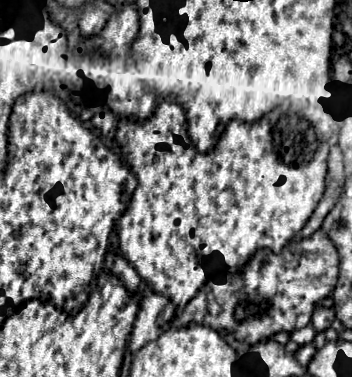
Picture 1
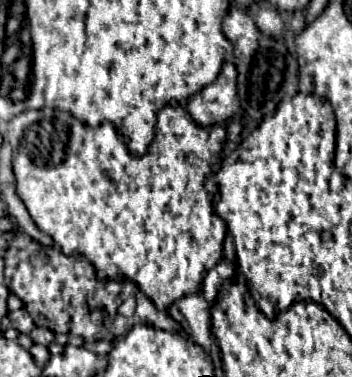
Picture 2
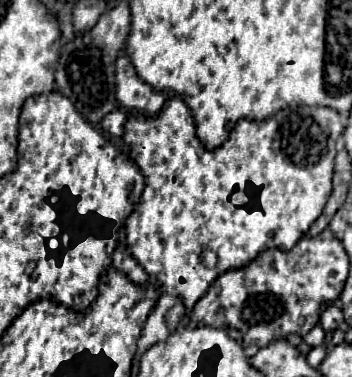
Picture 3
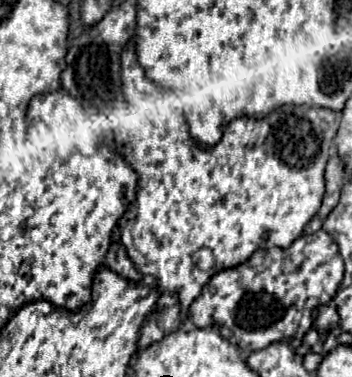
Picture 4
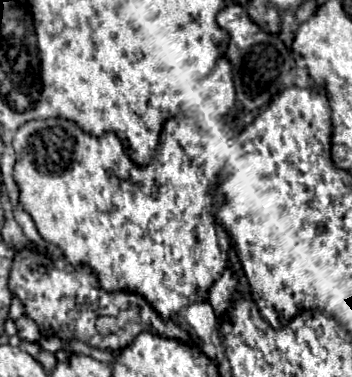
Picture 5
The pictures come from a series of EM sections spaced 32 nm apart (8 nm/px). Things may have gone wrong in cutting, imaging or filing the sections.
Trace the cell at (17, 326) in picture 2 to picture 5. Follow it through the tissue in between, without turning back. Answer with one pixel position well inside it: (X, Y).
(28, 331)

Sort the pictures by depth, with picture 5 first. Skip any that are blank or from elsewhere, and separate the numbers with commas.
5, 2, 1, 3, 4

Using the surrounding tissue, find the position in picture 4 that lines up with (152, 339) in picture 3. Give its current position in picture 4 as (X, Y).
(146, 341)

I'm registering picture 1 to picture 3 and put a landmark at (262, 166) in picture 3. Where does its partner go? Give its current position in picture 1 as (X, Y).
(253, 165)

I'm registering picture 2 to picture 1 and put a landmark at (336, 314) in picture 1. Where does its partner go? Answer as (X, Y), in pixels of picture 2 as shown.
(6, 315)

